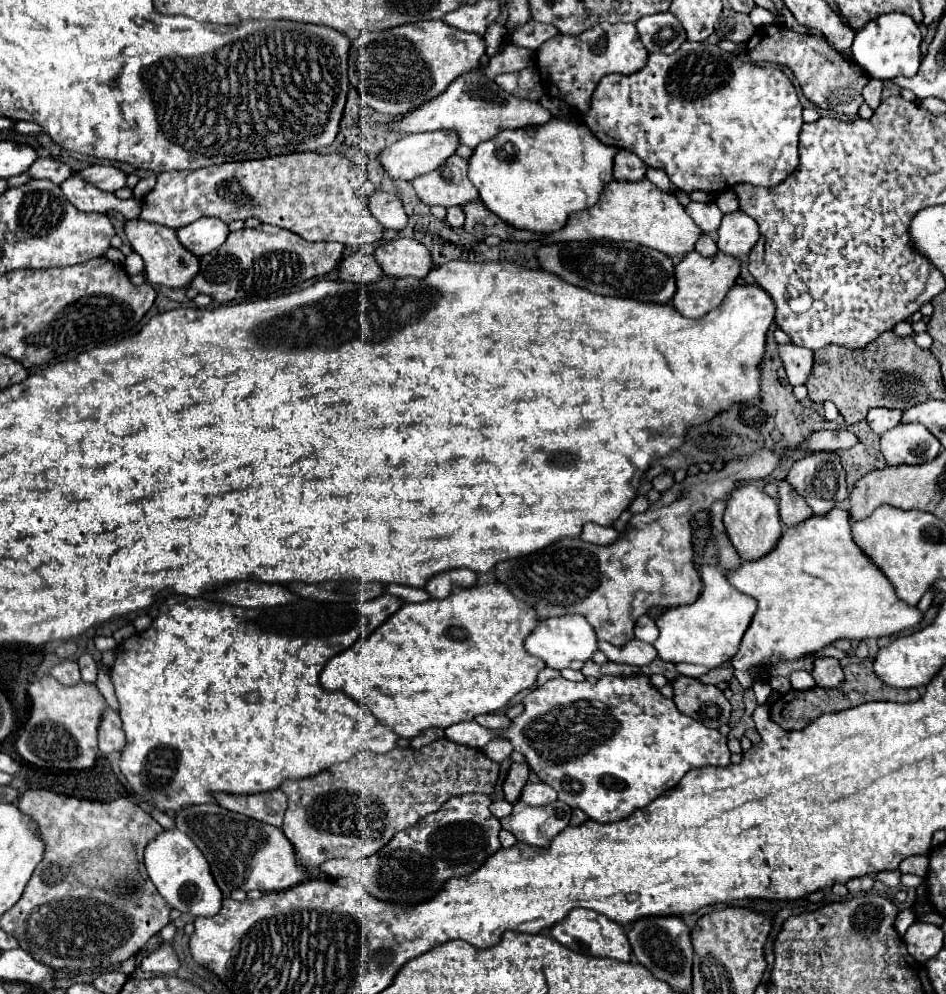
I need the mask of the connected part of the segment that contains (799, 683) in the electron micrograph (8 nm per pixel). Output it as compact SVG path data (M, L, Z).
M797 671L789 679L791 679L793 689L799 689L799 691L805 691L809 687L815 687L815 679L811 677L811 673L805 673L805 671Z

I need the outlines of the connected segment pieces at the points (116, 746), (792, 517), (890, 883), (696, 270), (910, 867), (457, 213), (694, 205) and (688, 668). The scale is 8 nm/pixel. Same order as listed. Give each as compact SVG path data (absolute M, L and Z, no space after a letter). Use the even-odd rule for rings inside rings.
M107 709L101 725L99 725L99 751L103 755L117 753L125 747L125 733L121 729L119 713L113 709Z
M779 481L779 513L785 527L793 527L801 521L807 521L813 511L805 503L803 497L799 497L787 481Z
M881 871L881 873L875 875L875 879L885 883L887 887L897 887L899 885L899 877L901 877L899 871Z
M693 251L675 267L677 293L673 297L673 305L679 309L681 315L699 319L707 315L711 309L717 309L717 305L721 305L727 291L735 285L739 273L741 273L741 261L737 257L723 253L717 253L713 257L703 257L697 251Z
M915 855L915 857L907 857L905 861L901 861L899 871L901 873L915 873L919 877L925 877L929 869L929 857L927 855Z
M449 207L447 209L447 223L453 229L461 229L463 227L463 211L461 211L461 207Z
M691 201L687 205L687 213L689 217L699 225L699 229L703 233L711 233L717 231L721 225L721 217L723 213L717 209L717 205L713 201L707 203L699 203L699 201Z
M681 663L681 665L675 665L675 667L677 667L677 671L679 671L681 675L687 675L687 677L701 677L701 675L705 675L705 673L707 673L707 669L705 669L705 667L701 667L701 665Z

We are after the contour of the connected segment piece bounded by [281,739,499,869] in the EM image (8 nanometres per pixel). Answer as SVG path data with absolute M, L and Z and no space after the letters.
M437 739L435 743L411 749L397 747L385 755L369 753L367 749L357 753L351 761L335 765L335 771L323 771L305 779L287 779L281 785L281 791L289 797L289 807L285 811L283 833L295 849L297 863L303 869L317 869L329 859L361 859L377 853L387 845L395 833L415 825L421 817L435 813L441 805L465 793L483 793L491 795L499 777L499 765L491 761L483 751L471 749L467 745L453 743L449 739Z

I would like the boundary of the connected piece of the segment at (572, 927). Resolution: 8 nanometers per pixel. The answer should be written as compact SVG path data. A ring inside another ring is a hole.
M573 909L563 921L555 923L551 929L551 937L557 939L561 945L583 953L583 955L597 955L597 957L611 957L617 961L631 959L631 947L625 935L625 929L615 921L609 921L605 915L587 911L587 909Z

